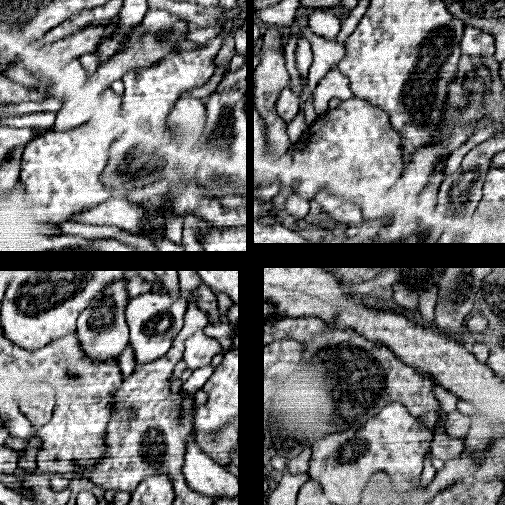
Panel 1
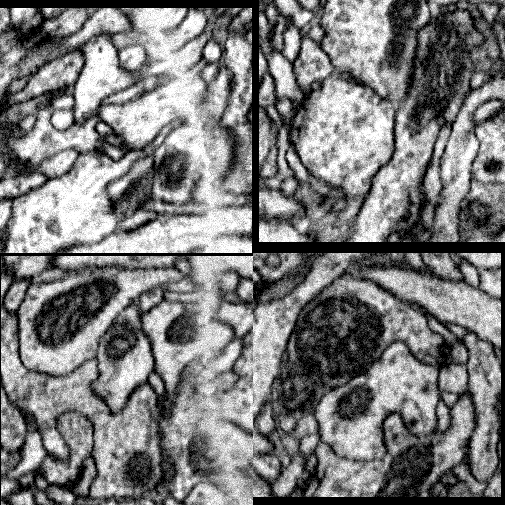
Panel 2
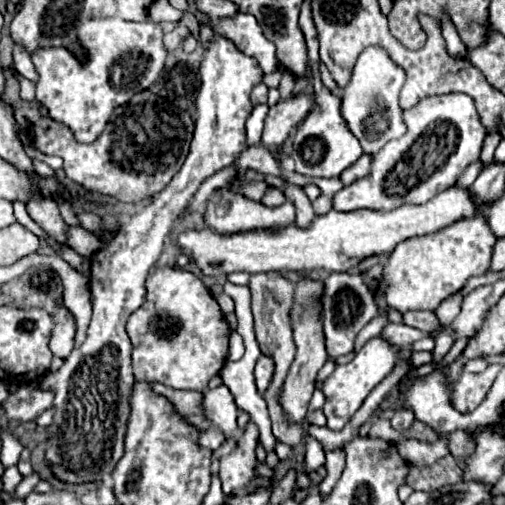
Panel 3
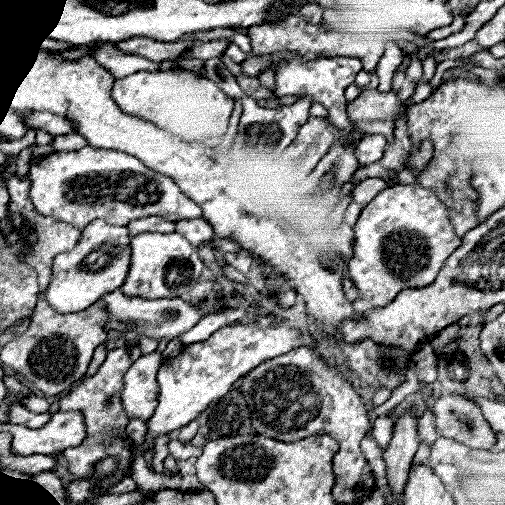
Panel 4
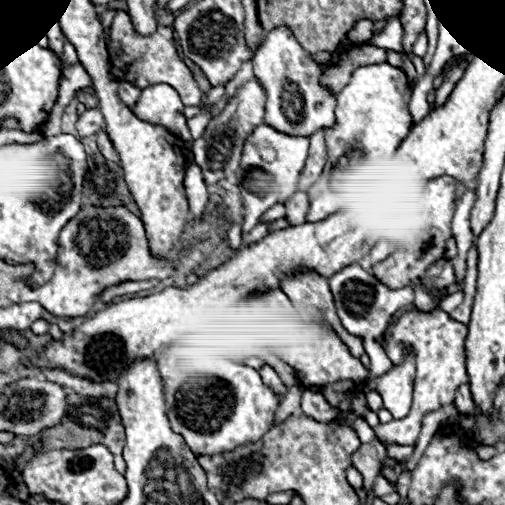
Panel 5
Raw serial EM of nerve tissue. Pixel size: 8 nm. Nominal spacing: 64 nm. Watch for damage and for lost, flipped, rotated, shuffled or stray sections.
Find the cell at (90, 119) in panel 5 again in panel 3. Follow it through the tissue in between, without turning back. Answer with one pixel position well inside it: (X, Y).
(172, 40)

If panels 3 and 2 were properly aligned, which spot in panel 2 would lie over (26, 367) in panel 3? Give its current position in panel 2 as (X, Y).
(499, 124)

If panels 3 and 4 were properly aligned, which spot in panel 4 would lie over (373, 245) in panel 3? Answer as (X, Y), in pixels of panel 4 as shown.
(201, 163)

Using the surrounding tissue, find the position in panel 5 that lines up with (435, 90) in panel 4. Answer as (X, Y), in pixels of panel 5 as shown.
(349, 482)

